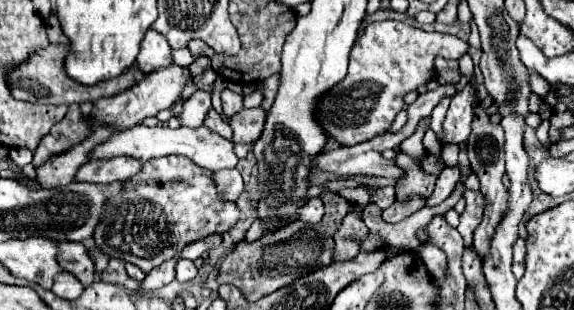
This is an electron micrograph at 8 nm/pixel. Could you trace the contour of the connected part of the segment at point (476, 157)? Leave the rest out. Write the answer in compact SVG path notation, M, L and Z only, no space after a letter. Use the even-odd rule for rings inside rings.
M478 104L474 106L472 134L468 138L468 158L470 158L472 170L480 178L480 190L484 192L484 198L486 198L484 218L482 218L480 226L474 232L474 244L472 244L474 250L476 250L476 254L480 258L484 258L484 256L488 256L492 236L496 234L496 226L500 224L500 220L508 212L508 190L502 184L502 176L504 176L504 130L502 130L500 124L490 124L488 114Z

